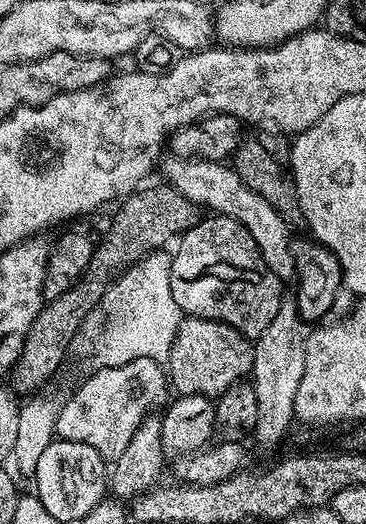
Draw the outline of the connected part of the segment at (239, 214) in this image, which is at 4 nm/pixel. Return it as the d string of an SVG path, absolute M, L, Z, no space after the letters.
M168 155L161 160L161 171L165 177L163 180L177 189L182 196L188 197L199 207L210 208L208 210L215 214L226 215L247 228L249 235L256 241L261 256L264 257L264 263L276 274L278 280L288 283L295 278L295 259L291 252L292 235L288 233L287 220L274 206L269 205L264 197L248 189L231 166L223 162L185 160Z

